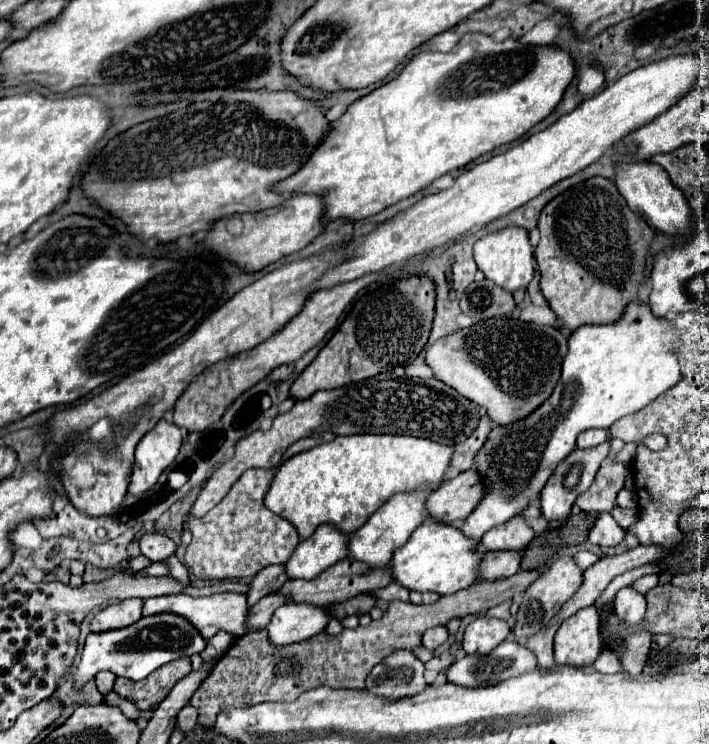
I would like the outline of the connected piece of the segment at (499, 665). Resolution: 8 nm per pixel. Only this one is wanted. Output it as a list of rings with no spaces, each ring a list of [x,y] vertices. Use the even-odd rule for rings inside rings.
[[[505,639],[489,655],[463,655],[447,671],[447,681],[463,687],[481,687],[505,681],[537,667],[537,657],[525,645]]]

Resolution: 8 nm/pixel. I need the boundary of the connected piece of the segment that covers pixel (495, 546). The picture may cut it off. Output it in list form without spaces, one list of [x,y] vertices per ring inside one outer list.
[[[517,515],[515,519],[509,519],[509,523],[487,531],[481,539],[481,545],[485,551],[523,551],[533,537],[533,529],[525,525],[521,515]]]

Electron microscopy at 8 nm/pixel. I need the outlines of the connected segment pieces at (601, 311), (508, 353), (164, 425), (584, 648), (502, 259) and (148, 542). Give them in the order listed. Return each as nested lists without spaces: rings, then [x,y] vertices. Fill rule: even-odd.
[[[593,177],[581,185],[575,185],[571,189],[567,189],[565,193],[561,193],[559,197],[555,197],[551,203],[545,205],[545,209],[541,211],[541,217],[539,217],[539,233],[541,233],[541,239],[539,239],[539,245],[535,249],[535,259],[537,259],[537,267],[539,267],[539,273],[541,273],[541,293],[543,297],[549,301],[553,313],[557,315],[559,319],[559,325],[561,327],[567,327],[569,331],[575,331],[579,325],[609,325],[613,321],[619,321],[621,315],[625,315],[625,307],[631,303],[631,301],[639,301],[639,287],[641,287],[641,281],[645,277],[645,261],[647,261],[647,253],[649,253],[649,245],[655,237],[655,231],[647,225],[647,221],[639,215],[635,215],[623,195],[617,191],[615,183],[609,181],[609,179],[603,179],[603,177]]]
[[[493,317],[437,339],[427,349],[425,363],[439,381],[485,407],[495,423],[513,423],[535,411],[551,395],[559,381],[565,353],[567,337],[559,329]],[[533,375],[539,375],[537,391],[535,383],[531,383]]]
[[[161,419],[151,431],[147,431],[135,449],[135,465],[129,493],[141,495],[149,491],[157,483],[165,467],[173,463],[181,449],[181,443],[181,429],[175,423],[167,423],[165,419]]]
[[[593,605],[565,619],[555,633],[555,663],[575,667],[593,665],[603,649],[599,627],[601,617]]]
[[[505,227],[501,231],[489,233],[475,243],[473,253],[477,267],[485,273],[485,277],[509,293],[525,289],[533,279],[533,247],[529,243],[529,233],[521,227]]]
[[[145,533],[139,539],[139,547],[141,547],[141,553],[151,561],[163,561],[177,549],[175,543],[163,533],[149,533],[149,535]]]

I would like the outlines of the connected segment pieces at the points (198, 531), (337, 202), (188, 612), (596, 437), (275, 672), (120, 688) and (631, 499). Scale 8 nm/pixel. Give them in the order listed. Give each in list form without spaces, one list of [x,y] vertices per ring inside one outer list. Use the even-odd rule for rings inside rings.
[[[247,469],[231,487],[231,491],[225,495],[225,499],[221,503],[217,503],[207,515],[203,517],[193,517],[191,513],[187,513],[187,525],[189,531],[193,535],[193,541],[189,543],[187,551],[185,551],[185,565],[191,571],[193,577],[197,579],[251,579],[257,571],[261,571],[267,565],[273,563],[285,563],[291,555],[291,551],[295,549],[295,545],[299,543],[299,533],[293,527],[293,523],[289,523],[287,519],[271,513],[265,505],[263,505],[263,497],[265,491],[271,487],[271,481],[275,477],[273,469]]]
[[[467,33],[459,39],[459,43],[449,51],[449,53],[441,53],[441,51],[421,51],[419,55],[413,57],[413,61],[389,83],[381,85],[379,89],[375,89],[373,93],[361,97],[359,101],[355,101],[337,121],[331,123],[331,131],[325,137],[325,143],[321,143],[317,147],[317,151],[311,155],[311,159],[305,163],[305,167],[301,167],[301,171],[297,171],[297,175],[291,175],[289,179],[281,181],[277,185],[277,191],[281,193],[319,193],[325,199],[325,217],[327,219],[337,219],[337,217],[345,217],[345,219],[367,219],[371,215],[377,215],[379,211],[383,211],[385,207],[415,195],[417,191],[425,189],[427,185],[431,185],[435,179],[443,177],[449,171],[455,171],[471,161],[475,161],[477,157],[493,151],[499,145],[511,143],[515,139],[519,139],[521,135],[525,135],[531,127],[535,127],[539,121],[543,121],[561,101],[565,89],[569,87],[569,83],[575,79],[575,65],[573,65],[573,57],[563,51],[561,47],[555,45],[527,45],[521,43],[515,37],[507,37],[505,41],[493,41],[491,35],[485,33]]]
[[[177,593],[177,595],[165,595],[165,597],[151,597],[143,605],[145,617],[157,615],[157,613],[177,613],[177,615],[185,617],[203,635],[203,639],[213,637],[221,629],[235,637],[243,635],[247,611],[249,611],[247,597],[241,593],[215,593],[209,597],[191,597],[187,593]]]
[[[589,429],[589,431],[583,431],[583,433],[577,437],[577,447],[579,447],[579,449],[597,447],[597,445],[605,443],[607,437],[609,437],[609,431],[607,431],[607,429]]]
[[[519,571],[509,579],[499,579],[493,583],[475,583],[453,595],[439,597],[439,601],[433,605],[391,601],[379,621],[371,621],[367,627],[359,625],[357,629],[343,629],[335,637],[321,631],[307,641],[285,647],[271,645],[265,629],[239,637],[233,641],[221,661],[213,667],[205,683],[191,697],[191,705],[199,711],[199,725],[211,727],[215,723],[217,713],[221,713],[225,707],[249,707],[261,701],[295,701],[301,693],[319,685],[329,685],[333,689],[363,689],[369,671],[377,663],[381,663],[381,659],[385,659],[397,649],[419,647],[425,629],[447,625],[447,621],[451,621],[453,617],[485,613],[487,609],[491,609],[491,605],[499,605],[511,599],[515,593],[525,591],[539,575],[539,571]]]
[[[181,657],[175,659],[173,663],[165,663],[165,667],[159,667],[153,671],[153,675],[141,679],[141,681],[131,681],[125,677],[117,677],[115,681],[115,693],[123,699],[133,701],[139,709],[151,709],[159,705],[171,687],[183,679],[191,671],[191,659]]]
[[[621,489],[619,491],[619,495],[617,495],[617,505],[619,507],[637,507],[637,497],[631,493],[631,491],[627,491],[627,489]]]

